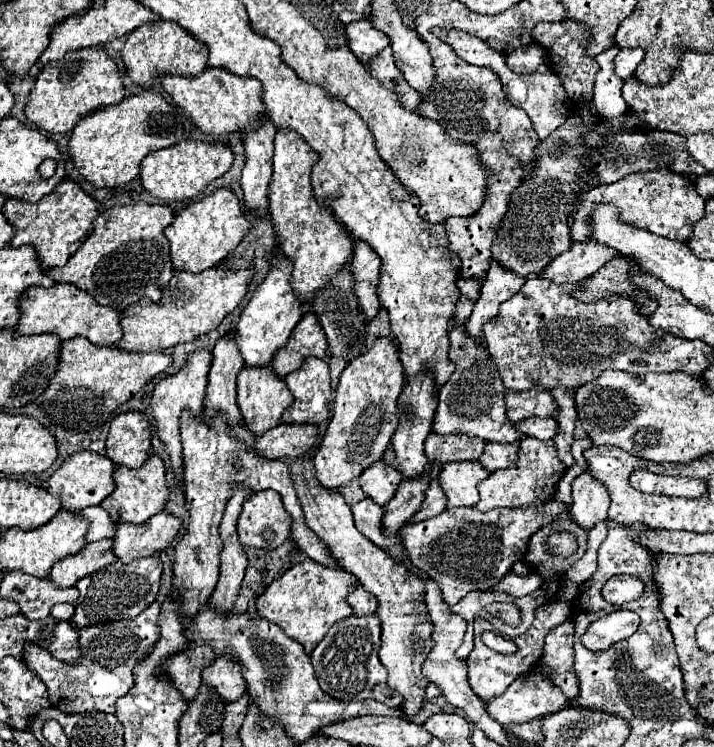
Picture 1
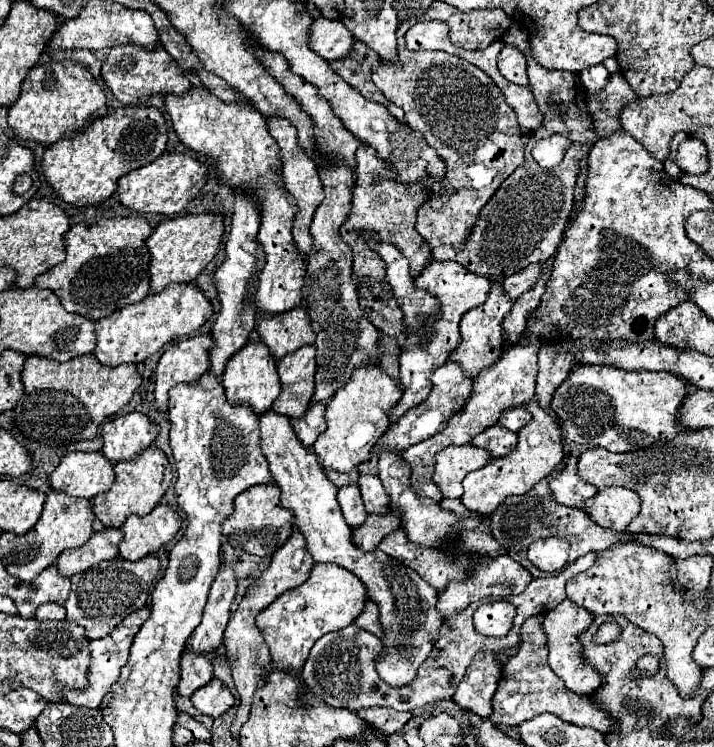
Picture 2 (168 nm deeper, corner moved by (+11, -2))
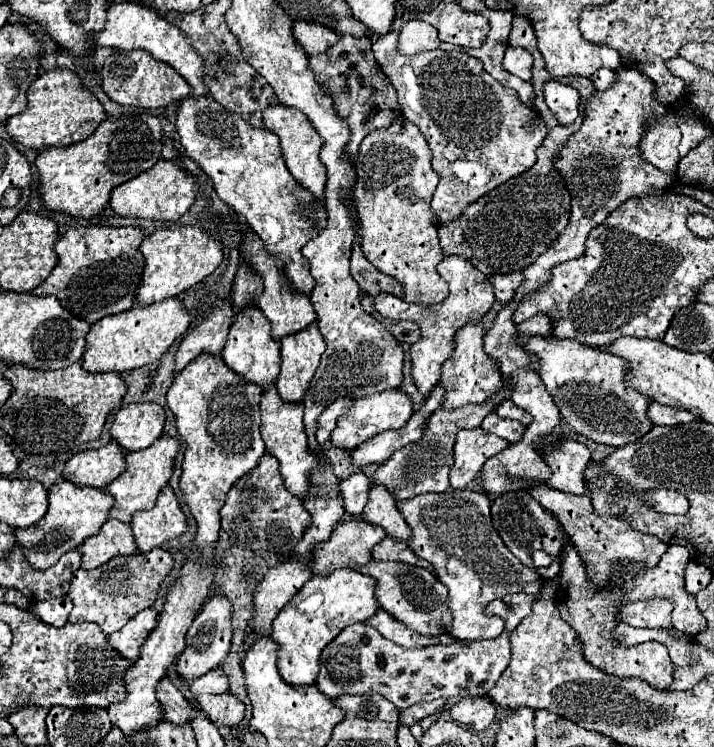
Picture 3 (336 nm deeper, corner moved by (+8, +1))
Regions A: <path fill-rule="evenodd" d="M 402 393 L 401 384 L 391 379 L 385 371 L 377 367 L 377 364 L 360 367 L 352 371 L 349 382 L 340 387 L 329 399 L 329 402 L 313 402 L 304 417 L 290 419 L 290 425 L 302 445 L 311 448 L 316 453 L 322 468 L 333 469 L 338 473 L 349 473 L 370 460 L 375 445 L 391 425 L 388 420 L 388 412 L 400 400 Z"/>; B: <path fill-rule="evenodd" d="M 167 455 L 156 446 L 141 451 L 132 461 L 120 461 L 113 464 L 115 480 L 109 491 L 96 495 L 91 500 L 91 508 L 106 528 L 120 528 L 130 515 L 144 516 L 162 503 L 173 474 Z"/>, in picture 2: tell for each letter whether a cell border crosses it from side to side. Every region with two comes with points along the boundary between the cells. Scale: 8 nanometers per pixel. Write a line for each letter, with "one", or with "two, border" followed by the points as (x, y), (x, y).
A: two, border (326, 403), (324, 405), (326, 425), (315, 439), (312, 448)
B: one

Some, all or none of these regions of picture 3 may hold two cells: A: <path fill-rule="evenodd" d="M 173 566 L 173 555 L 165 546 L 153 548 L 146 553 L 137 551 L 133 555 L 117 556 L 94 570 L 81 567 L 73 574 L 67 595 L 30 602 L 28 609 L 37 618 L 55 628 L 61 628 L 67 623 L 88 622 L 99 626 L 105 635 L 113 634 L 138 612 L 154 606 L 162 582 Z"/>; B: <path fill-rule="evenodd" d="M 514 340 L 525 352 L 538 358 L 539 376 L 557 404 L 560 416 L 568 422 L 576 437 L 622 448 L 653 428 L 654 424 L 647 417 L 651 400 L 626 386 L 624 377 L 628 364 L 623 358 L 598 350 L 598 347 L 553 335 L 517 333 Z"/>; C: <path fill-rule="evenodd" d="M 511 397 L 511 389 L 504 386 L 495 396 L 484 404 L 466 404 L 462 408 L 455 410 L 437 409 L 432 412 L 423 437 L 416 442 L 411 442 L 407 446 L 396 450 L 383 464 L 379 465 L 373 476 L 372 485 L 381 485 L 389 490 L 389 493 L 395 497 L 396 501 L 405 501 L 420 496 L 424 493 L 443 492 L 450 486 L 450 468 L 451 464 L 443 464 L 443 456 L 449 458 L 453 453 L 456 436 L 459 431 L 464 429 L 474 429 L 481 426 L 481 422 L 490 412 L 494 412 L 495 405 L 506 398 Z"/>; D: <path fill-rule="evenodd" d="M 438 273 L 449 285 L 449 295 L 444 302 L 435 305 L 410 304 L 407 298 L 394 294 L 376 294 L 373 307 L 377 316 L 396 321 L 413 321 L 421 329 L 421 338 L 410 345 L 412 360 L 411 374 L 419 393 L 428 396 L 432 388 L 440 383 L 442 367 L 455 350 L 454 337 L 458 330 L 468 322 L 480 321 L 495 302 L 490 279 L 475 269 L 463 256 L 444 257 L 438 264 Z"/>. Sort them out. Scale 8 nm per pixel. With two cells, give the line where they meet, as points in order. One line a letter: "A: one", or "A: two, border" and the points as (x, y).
A: two, border (66, 596), (72, 604), (67, 619), (68, 622)
B: one
C: one
D: one

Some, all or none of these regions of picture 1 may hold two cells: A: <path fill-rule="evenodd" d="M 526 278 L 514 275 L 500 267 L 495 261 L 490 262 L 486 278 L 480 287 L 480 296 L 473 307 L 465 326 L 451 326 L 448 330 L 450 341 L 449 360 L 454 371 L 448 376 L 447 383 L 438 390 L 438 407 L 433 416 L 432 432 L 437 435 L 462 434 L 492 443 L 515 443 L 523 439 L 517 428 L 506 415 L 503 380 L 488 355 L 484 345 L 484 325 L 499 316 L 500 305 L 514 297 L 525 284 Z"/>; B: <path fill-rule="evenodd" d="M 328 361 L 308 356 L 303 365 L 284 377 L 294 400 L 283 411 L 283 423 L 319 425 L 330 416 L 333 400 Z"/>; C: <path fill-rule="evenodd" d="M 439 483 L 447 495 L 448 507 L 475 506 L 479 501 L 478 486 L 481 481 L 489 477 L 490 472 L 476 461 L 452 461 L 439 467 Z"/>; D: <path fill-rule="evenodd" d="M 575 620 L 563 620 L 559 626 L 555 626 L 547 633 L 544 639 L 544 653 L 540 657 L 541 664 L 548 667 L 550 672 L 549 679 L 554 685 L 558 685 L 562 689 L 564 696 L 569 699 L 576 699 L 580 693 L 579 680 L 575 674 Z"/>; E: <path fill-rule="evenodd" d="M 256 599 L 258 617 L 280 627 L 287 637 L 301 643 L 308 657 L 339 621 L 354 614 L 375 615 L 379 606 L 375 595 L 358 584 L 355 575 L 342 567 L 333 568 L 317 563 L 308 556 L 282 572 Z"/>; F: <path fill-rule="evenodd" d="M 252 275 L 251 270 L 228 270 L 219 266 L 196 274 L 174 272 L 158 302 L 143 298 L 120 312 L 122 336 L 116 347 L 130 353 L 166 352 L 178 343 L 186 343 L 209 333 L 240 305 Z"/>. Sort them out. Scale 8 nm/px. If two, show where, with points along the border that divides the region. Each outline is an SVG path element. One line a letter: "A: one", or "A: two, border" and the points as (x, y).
A: two, border (465, 326), (465, 332), (476, 342), (483, 344)
B: one
C: one
D: one
E: two, border (357, 583), (347, 596), (347, 601), (354, 613)
F: one

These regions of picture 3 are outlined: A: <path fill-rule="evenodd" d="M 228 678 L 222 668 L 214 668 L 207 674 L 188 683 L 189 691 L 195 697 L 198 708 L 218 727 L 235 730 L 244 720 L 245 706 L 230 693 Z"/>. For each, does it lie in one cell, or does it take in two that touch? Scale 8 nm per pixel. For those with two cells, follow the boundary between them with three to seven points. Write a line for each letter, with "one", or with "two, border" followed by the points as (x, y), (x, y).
A: two, border (229, 693), (203, 693), (195, 697)

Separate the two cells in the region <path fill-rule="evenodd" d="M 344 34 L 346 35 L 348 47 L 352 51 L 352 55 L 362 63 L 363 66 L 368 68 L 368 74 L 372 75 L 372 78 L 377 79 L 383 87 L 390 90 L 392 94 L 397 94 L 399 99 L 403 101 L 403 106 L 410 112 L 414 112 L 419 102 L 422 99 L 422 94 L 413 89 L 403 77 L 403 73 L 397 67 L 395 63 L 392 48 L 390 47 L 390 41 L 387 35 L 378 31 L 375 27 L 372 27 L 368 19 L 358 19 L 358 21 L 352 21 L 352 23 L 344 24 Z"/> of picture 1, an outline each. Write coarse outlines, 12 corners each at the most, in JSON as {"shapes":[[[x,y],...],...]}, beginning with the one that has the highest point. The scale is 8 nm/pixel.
{"shapes":[[[368,19],[344,24],[352,55],[366,67],[390,46]],[[384,47],[368,63],[368,74],[397,94],[414,112],[422,94],[413,89]]]}

